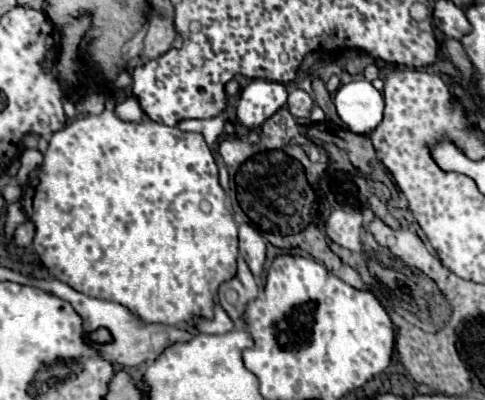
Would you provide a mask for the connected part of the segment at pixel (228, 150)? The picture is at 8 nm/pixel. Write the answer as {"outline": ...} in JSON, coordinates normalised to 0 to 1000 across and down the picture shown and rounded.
{"outline":[[[462,350],[454,360],[454,385],[462,395],[462,405],[470,410],[470,430],[474,430],[474,455],[482,465],[482,435],[491,425],[491,415],[499,415],[499,405],[507,405],[520,385],[528,385],[528,365],[520,360],[503,360],[499,350]]]}

